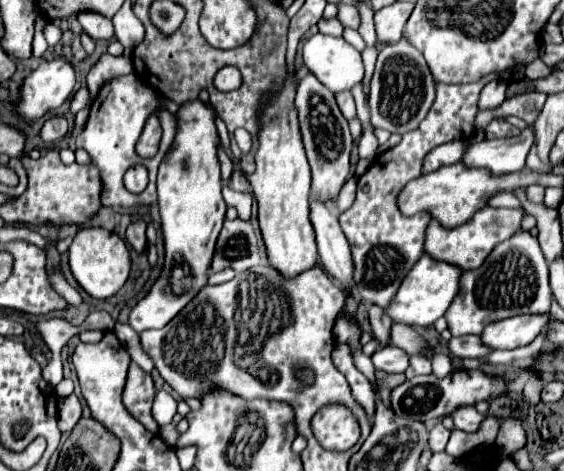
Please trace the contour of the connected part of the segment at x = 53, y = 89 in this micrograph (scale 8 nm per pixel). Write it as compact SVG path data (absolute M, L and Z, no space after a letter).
M58 56L50 62L42 62L24 80L18 114L28 122L42 118L50 108L64 104L64 100L72 94L74 84L76 70L68 58Z

